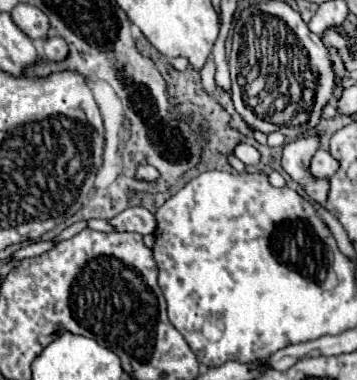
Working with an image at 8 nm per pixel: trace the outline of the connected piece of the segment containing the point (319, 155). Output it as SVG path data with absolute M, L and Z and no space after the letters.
M317 149L317 153L311 159L311 173L315 177L329 179L339 171L339 161L325 149Z

